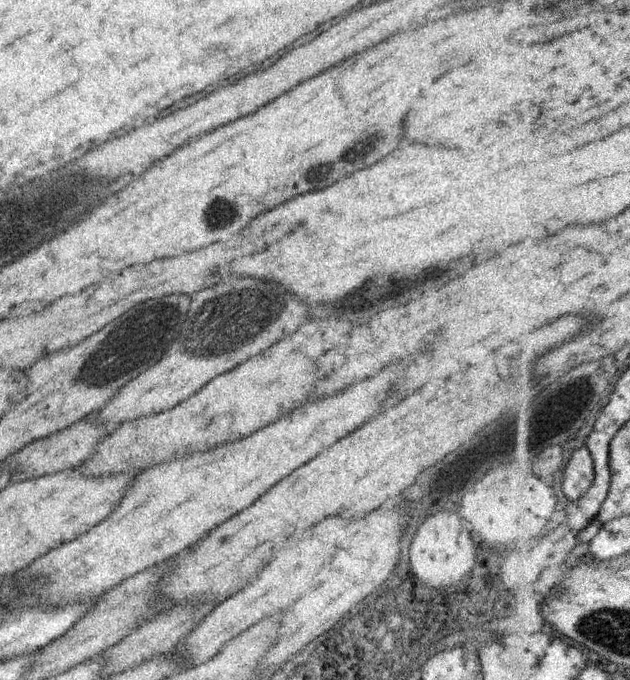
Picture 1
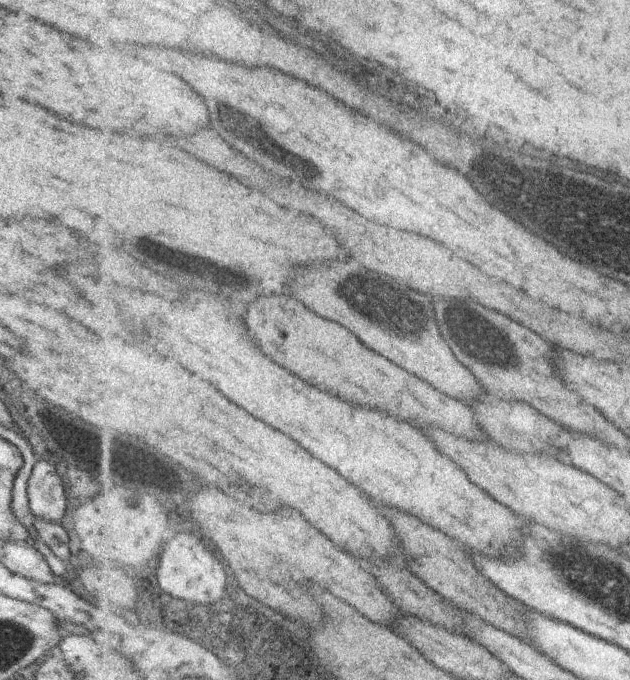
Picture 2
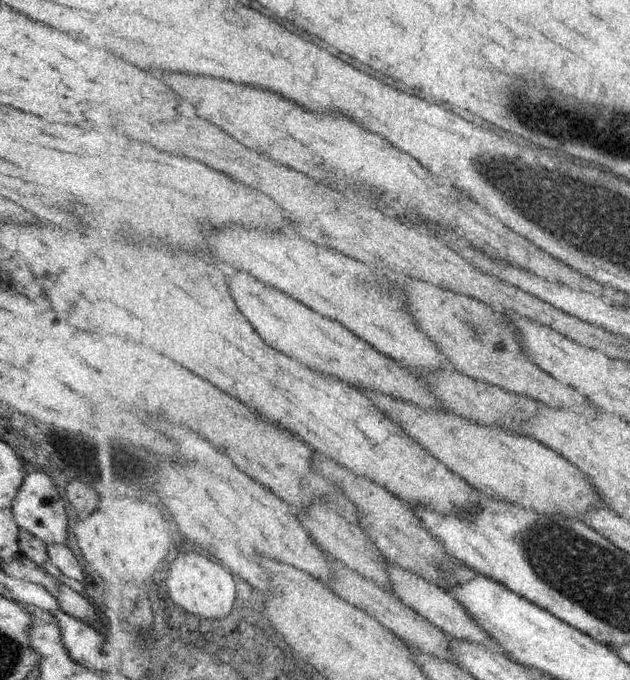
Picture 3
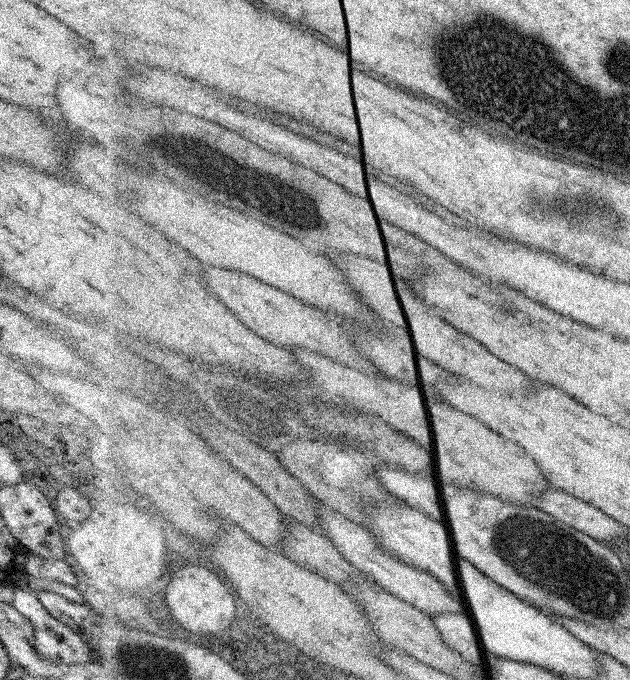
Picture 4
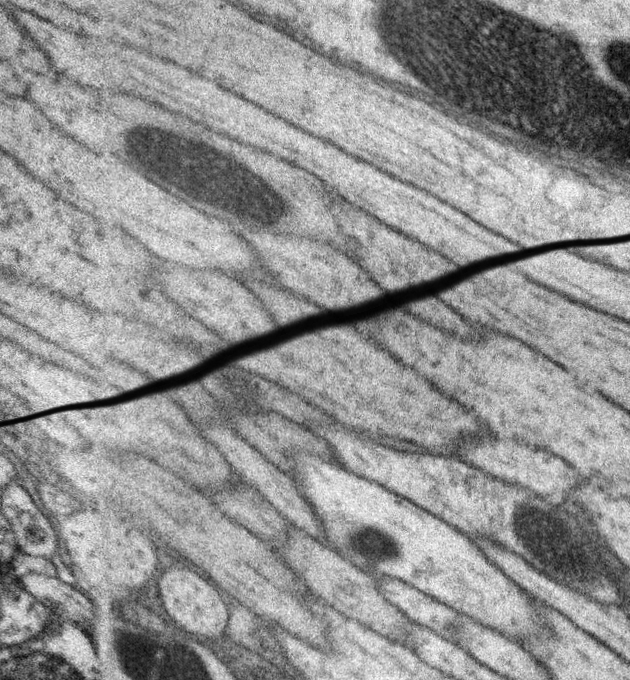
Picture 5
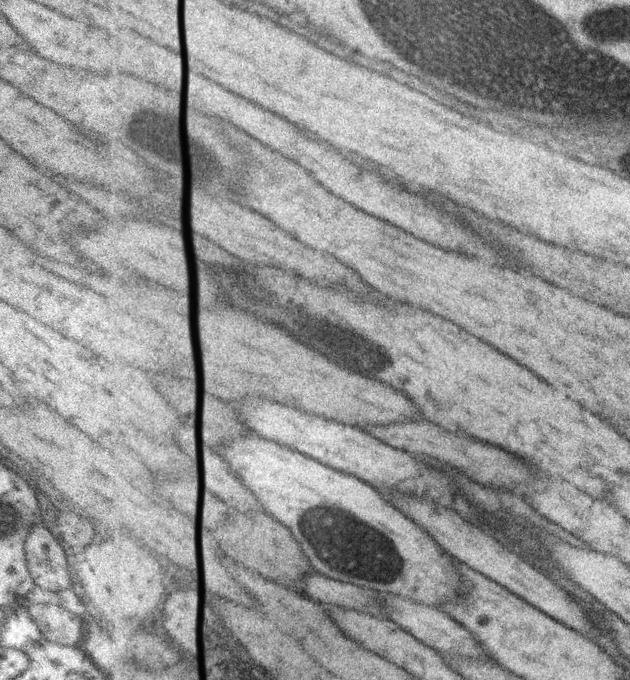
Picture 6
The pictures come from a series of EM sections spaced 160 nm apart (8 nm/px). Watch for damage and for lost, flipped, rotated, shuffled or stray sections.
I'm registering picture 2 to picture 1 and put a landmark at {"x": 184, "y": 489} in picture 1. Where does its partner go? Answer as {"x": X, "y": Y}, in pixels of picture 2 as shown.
{"x": 441, "y": 486}

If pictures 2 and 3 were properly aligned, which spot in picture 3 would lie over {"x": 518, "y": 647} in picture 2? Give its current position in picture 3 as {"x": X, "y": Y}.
{"x": 518, "y": 650}

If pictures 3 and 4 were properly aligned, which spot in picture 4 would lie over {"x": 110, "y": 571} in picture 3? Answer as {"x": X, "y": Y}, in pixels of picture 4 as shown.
{"x": 106, "y": 566}

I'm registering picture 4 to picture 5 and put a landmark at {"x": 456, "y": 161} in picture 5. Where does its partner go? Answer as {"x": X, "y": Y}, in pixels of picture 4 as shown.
{"x": 447, "y": 151}

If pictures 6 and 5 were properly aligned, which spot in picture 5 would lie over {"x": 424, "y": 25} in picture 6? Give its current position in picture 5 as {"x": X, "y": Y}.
{"x": 418, "y": 28}

